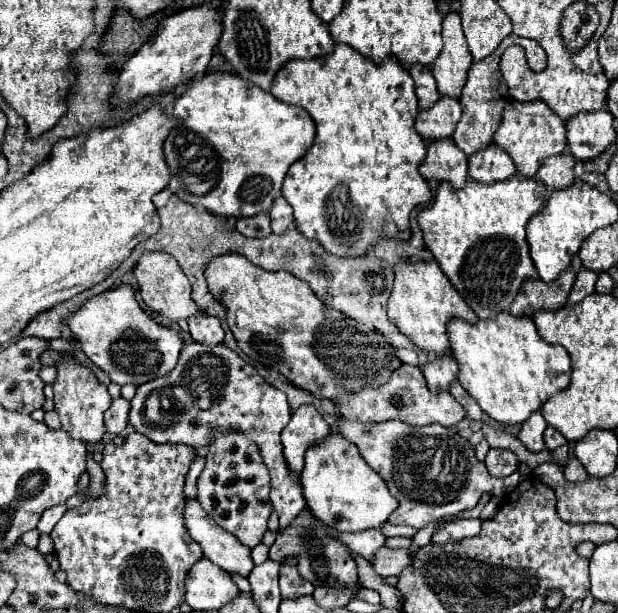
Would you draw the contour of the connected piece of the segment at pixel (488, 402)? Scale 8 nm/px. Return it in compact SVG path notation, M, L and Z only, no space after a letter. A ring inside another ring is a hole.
M500 311L494 319L480 319L476 325L450 319L446 327L452 357L460 367L460 385L476 399L482 411L498 423L520 425L570 381L572 369L568 351L560 345L546 343L538 335L532 319Z

